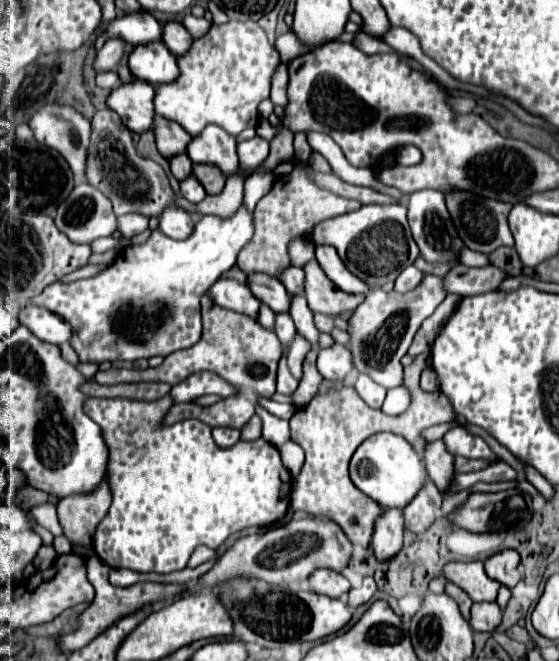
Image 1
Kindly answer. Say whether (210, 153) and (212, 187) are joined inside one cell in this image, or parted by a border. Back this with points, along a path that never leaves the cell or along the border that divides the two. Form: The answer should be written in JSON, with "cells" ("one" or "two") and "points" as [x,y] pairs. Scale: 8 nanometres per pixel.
{"cells":"two","points":[[194,164],[204,163],[217,166],[218,170],[221,170],[222,174],[226,175],[226,178]]}

